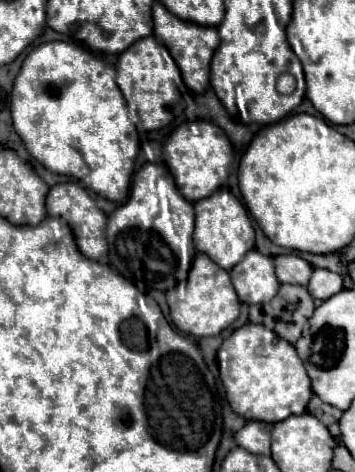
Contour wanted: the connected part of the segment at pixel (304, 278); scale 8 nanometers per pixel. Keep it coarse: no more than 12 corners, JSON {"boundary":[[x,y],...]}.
{"boundary":[[299,255],[273,257],[279,283],[307,285],[313,267]]}

